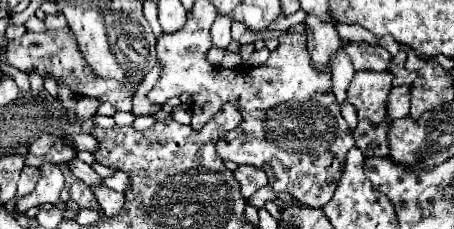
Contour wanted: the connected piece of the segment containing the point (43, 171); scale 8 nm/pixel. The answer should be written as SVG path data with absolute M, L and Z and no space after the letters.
M42 164L40 166L40 180L32 194L18 200L16 210L26 212L28 208L40 206L40 204L56 204L60 198L60 192L64 188L64 176L60 166L56 164Z

